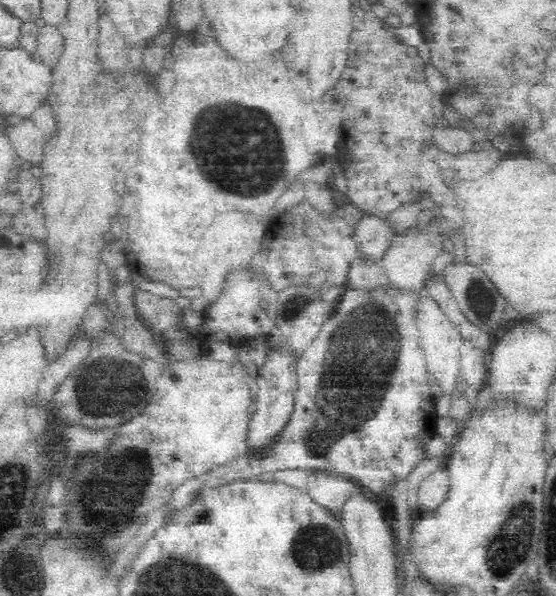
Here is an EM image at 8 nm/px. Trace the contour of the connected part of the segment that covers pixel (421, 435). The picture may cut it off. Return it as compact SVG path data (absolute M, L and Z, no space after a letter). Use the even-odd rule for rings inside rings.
M389 283L353 288L338 285L334 299L333 312L323 320L315 339L296 353L295 395L291 401L291 409L277 433L267 437L262 445L255 445L247 453L236 455L204 476L189 479L185 487L175 489L173 503L169 503L156 518L163 521L185 511L187 505L195 501L191 495L193 491L198 491L195 489L197 485L201 488L203 483L217 487L233 481L251 482L251 479L256 481L269 478L278 469L323 472L354 480L365 494L379 499L379 493L391 487L401 473L411 477L405 483L409 487L415 475L434 459L442 430L440 421L434 414L436 392L426 368L426 355L417 345L419 319L425 305L424 296L419 291L408 291Z

